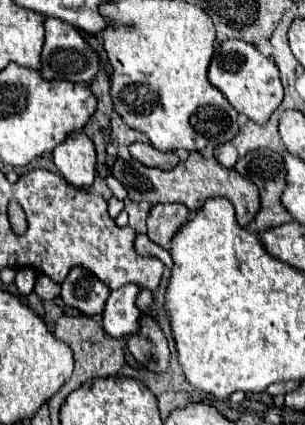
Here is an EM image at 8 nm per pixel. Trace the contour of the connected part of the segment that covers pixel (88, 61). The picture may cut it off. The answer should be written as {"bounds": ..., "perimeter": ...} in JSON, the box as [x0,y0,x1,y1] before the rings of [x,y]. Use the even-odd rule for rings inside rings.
{"bounds":[43,17,101,83],"perimeter":[[[55,17],[45,19],[45,45],[43,45],[43,77],[45,79],[65,79],[65,81],[79,81],[89,83],[99,73],[101,59],[99,53],[85,41],[79,29],[59,21]]]}

